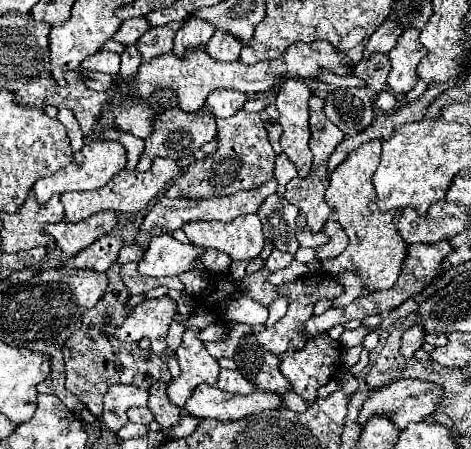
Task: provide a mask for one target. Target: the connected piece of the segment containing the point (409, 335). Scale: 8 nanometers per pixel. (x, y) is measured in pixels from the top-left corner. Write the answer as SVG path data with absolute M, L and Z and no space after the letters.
M413 325L411 329L407 329L401 337L401 353L405 357L413 357L413 353L423 345L423 335L425 335L425 329L421 325Z

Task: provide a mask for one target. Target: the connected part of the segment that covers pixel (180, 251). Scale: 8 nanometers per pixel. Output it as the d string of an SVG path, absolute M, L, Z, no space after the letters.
M159 235L149 243L149 249L139 263L139 271L151 277L181 275L193 269L193 263L205 253L203 247L179 243L171 235Z

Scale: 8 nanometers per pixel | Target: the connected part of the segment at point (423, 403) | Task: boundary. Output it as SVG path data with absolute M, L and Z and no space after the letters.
M403 379L403 381L391 383L387 387L381 387L375 393L371 393L361 407L359 423L369 421L369 417L373 417L375 413L385 413L387 417L393 419L395 425L399 425L399 429L405 429L409 423L425 421L427 417L431 417L441 399L443 399L443 387L441 385L435 385L431 381L419 381L419 379Z

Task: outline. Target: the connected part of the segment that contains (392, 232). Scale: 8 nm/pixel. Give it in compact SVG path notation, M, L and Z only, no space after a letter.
M373 139L369 143L363 143L359 149L351 151L349 157L335 167L331 173L331 185L327 189L327 201L337 213L337 221L345 227L345 233L349 237L347 249L323 263L323 269L327 273L337 275L343 269L357 269L363 275L363 285L371 291L389 289L403 267L405 255L407 255L407 243L397 233L397 227L393 225L395 213L393 211L381 211L377 203L371 199L375 197L373 187L373 173L381 159L381 139Z

